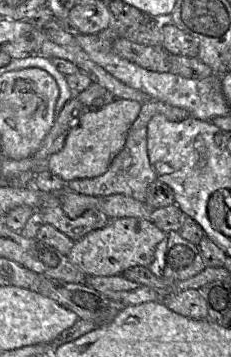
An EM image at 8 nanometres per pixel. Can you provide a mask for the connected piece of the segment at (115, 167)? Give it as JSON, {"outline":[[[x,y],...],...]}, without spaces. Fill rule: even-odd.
{"outline":[[[148,100],[142,103],[138,117],[128,130],[124,147],[112,160],[107,171],[94,178],[72,180],[67,183],[66,188],[88,196],[122,194],[138,201],[146,202],[147,187],[156,180],[148,158],[147,126],[150,119],[157,114],[164,115],[170,121],[182,121],[190,116],[185,109],[171,106],[164,102]]]}

